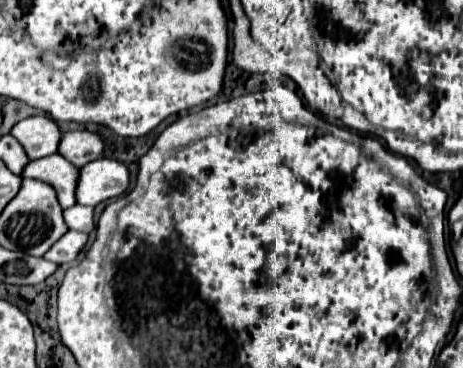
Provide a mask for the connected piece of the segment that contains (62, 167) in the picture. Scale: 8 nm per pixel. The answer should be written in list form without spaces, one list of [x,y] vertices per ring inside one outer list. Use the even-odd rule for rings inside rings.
[[[60,154],[28,162],[22,174],[22,178],[36,178],[52,184],[62,208],[70,208],[76,204],[76,176],[80,176],[80,170]]]

